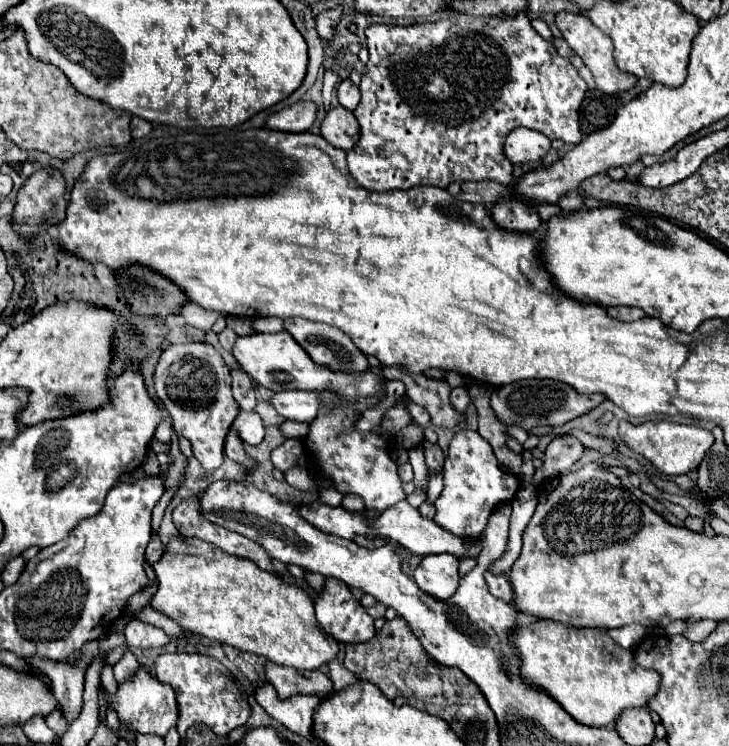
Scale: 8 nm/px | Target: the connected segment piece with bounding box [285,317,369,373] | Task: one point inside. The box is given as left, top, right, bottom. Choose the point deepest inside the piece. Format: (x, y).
(328, 345)

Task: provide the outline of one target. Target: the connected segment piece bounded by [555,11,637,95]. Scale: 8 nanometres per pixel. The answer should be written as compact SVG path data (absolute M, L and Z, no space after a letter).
M561 11L561 13L555 15L555 25L559 27L563 39L569 43L569 47L573 49L573 53L579 55L583 59L583 63L591 69L593 79L595 79L599 91L603 91L605 95L613 95L613 93L627 91L627 89L631 89L637 83L637 77L633 77L633 75L623 73L623 71L617 69L615 61L613 61L613 43L611 43L611 39L605 33L601 33L585 15Z

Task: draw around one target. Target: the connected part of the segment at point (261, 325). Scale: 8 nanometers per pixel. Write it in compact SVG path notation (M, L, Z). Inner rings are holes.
M257 319L253 323L253 331L255 333L275 333L275 331L283 331L283 321L281 319Z

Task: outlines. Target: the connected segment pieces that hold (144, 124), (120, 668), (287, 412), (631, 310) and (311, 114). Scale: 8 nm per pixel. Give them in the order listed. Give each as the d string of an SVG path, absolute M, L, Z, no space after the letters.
M133 117L133 119L131 119L131 135L133 135L133 139L145 137L151 129L153 129L153 125L151 125L149 121L145 121L145 119L141 119L141 117Z
M127 651L127 653L123 655L123 659L119 659L119 661L115 663L113 669L115 669L115 681L117 681L117 685L123 685L125 681L133 679L135 671L139 669L139 661L137 661L137 657L135 657L133 651Z
M283 391L283 393L273 393L269 399L269 405L283 415L285 419L291 421L313 421L319 411L319 399L315 393L307 391Z
M609 307L607 315L619 319L619 321L625 321L625 323L645 317L645 313L641 309L635 309L635 307Z
M297 101L291 107L271 113L263 127L269 131L285 131L285 133L307 131L315 121L315 109L317 105L311 101Z

